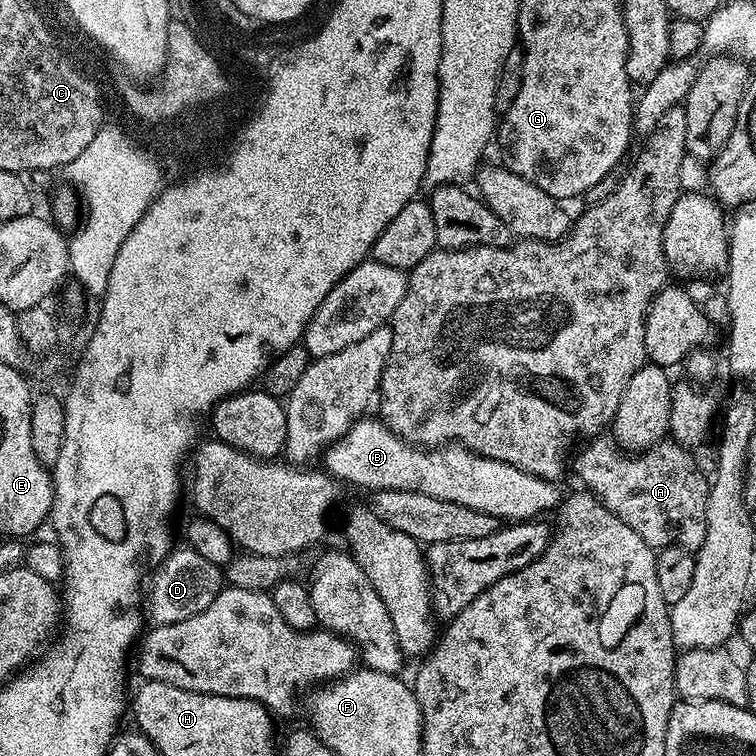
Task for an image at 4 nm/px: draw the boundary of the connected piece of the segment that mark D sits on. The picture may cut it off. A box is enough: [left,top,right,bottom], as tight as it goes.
[146,546,226,625]

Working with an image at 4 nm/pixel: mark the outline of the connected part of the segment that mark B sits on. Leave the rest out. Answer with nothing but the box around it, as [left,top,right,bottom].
[322,419,562,522]

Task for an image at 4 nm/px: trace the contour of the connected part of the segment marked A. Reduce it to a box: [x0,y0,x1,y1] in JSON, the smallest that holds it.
[574,434,710,550]

